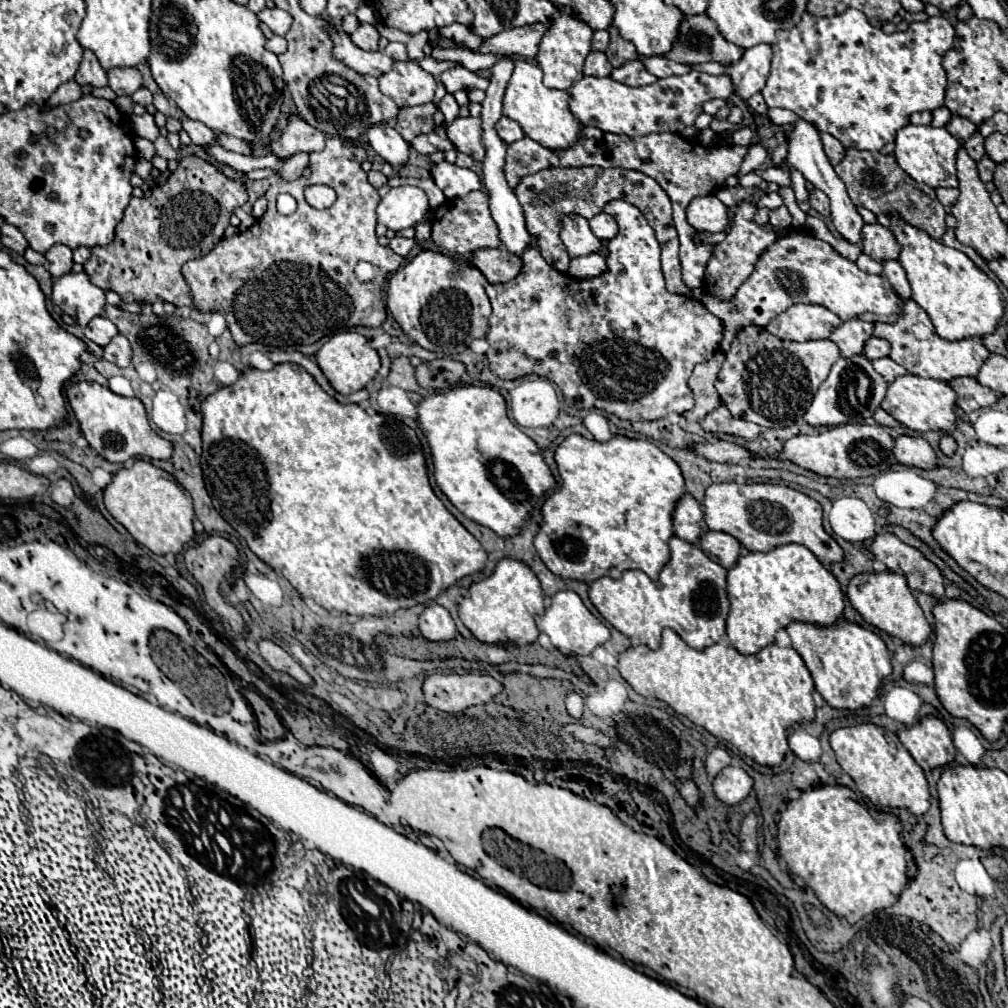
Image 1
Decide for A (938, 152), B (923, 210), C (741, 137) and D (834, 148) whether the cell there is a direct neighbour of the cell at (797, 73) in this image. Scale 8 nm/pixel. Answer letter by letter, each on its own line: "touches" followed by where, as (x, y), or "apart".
A: touches (899, 129)
B: touches (863, 149)
C: apart
D: touches (834, 137)

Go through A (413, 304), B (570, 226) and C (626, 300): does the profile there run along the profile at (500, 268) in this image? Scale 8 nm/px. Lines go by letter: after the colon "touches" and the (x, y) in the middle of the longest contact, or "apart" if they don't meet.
A: touches (478, 269)
B: apart
C: touches (510, 279)

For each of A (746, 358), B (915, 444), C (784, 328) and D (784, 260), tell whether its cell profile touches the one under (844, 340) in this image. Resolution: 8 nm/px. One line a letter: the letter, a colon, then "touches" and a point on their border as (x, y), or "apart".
A: touches (835, 345)
B: apart
C: touches (833, 328)
D: touches (859, 319)

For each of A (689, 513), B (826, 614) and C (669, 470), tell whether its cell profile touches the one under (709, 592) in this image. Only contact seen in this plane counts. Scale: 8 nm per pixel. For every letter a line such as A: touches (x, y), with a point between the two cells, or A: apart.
A: touches (685, 539)
B: touches (728, 605)
C: touches (640, 570)

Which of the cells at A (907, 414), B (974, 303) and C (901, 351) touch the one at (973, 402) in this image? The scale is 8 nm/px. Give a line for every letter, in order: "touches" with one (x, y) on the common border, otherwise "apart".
A: touches (955, 397)
B: apart
C: touches (961, 376)

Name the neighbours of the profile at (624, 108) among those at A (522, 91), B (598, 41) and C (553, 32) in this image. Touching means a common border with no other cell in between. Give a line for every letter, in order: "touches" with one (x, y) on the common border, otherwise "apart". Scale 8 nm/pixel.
A: touches (571, 111)
B: apart
C: touches (575, 82)

